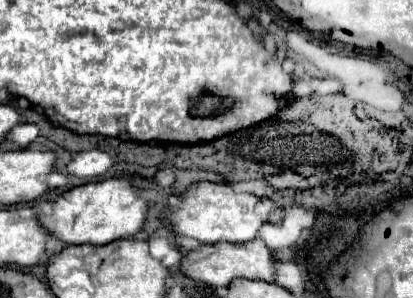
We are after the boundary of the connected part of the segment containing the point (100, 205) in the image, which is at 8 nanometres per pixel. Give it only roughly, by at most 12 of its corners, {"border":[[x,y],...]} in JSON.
{"border":[[125,178],[63,192],[37,220],[65,244],[139,234],[147,200]]}

